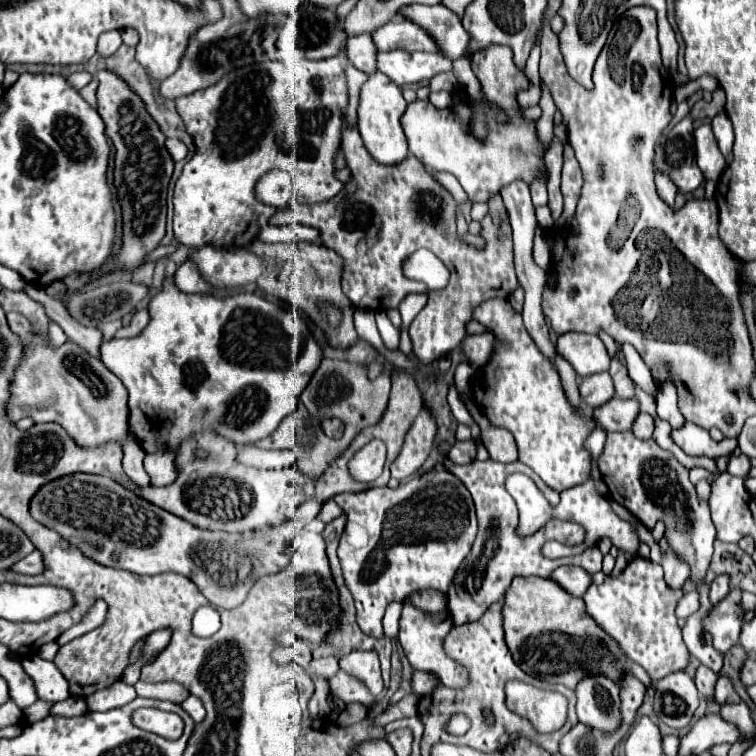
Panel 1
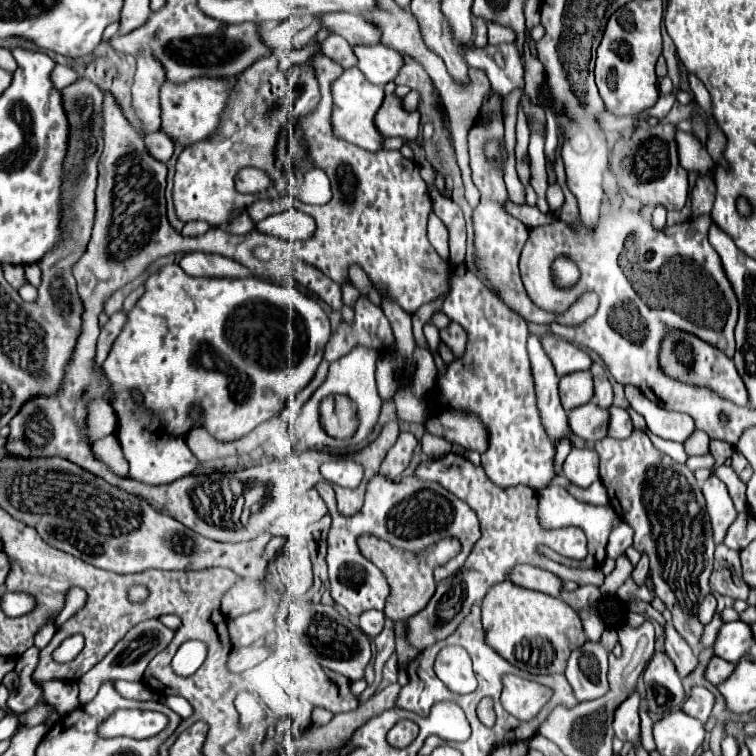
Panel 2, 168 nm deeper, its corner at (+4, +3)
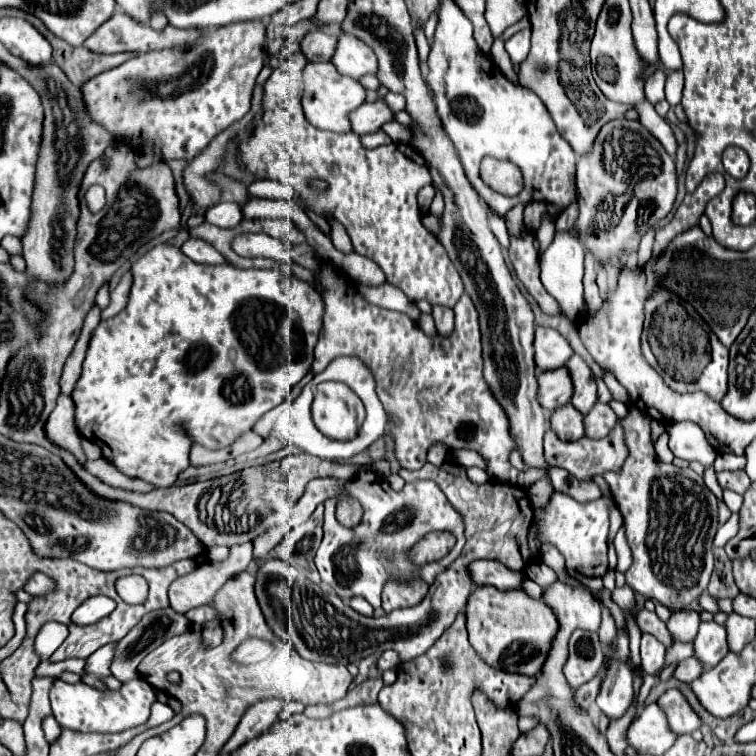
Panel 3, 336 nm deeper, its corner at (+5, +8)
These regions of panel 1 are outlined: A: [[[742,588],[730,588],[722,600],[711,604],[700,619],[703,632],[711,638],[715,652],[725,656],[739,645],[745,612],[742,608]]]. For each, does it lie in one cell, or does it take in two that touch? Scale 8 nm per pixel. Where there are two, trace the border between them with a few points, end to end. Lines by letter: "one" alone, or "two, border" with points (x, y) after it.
A: one

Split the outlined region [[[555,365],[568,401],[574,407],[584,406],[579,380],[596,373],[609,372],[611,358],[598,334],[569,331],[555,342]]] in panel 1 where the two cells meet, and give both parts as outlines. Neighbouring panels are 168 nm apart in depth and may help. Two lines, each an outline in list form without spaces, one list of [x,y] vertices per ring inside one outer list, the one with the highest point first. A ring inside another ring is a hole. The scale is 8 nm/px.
[[[569,331],[558,336],[555,348],[571,363],[579,380],[609,372],[611,358],[598,334]]]
[[[557,349],[555,350],[553,365],[555,365],[558,373],[560,373],[568,401],[570,401],[574,407],[584,406],[579,393],[579,379],[577,378],[576,372],[574,368],[572,368],[571,363],[565,360],[564,356],[560,354]]]

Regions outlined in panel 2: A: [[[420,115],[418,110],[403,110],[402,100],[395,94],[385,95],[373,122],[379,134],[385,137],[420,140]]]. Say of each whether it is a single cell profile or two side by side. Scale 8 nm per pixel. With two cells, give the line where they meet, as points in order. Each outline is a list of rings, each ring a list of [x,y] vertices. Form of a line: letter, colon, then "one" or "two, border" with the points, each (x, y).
A: one

